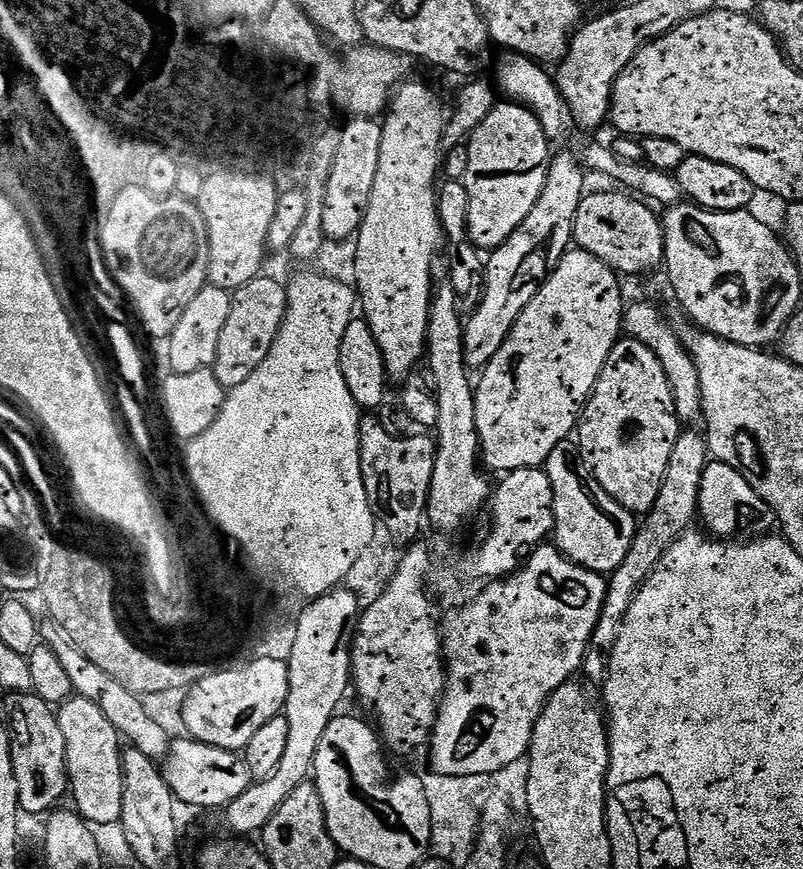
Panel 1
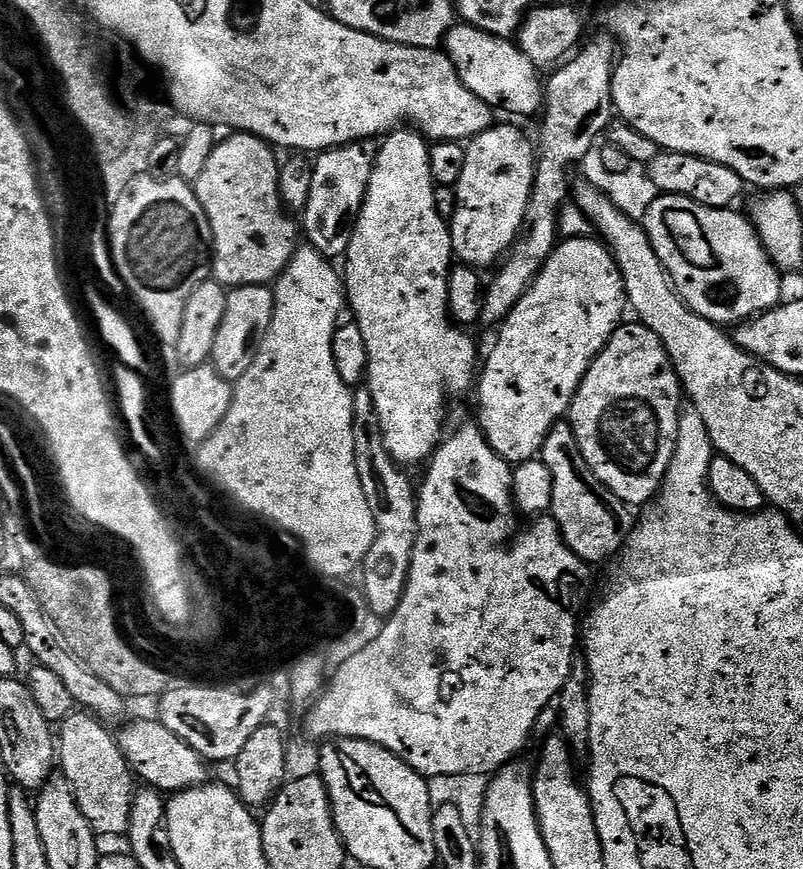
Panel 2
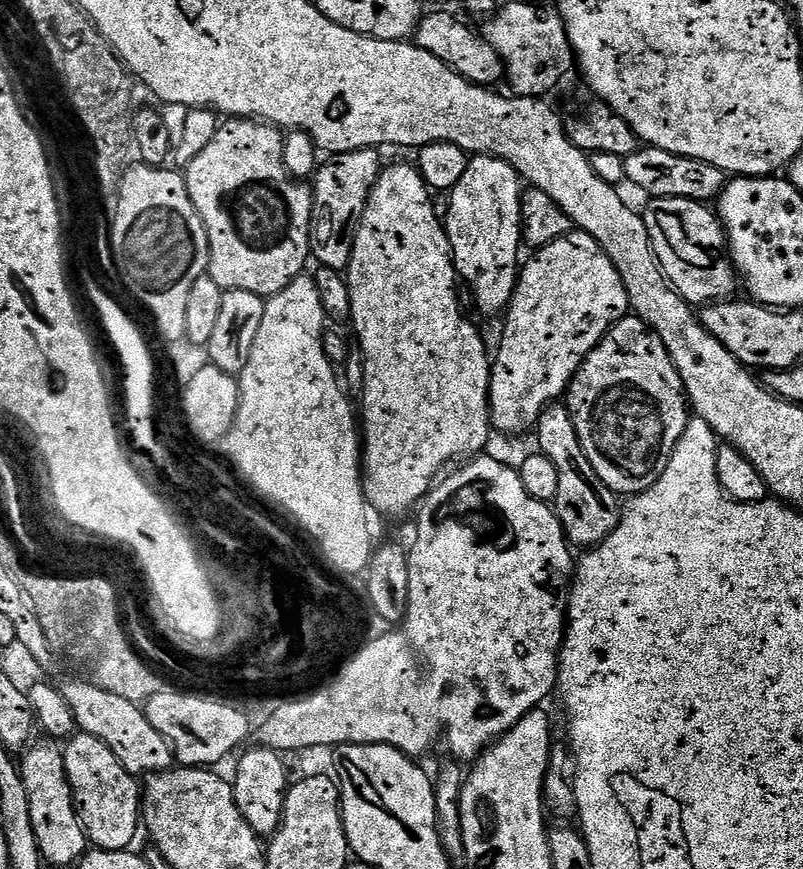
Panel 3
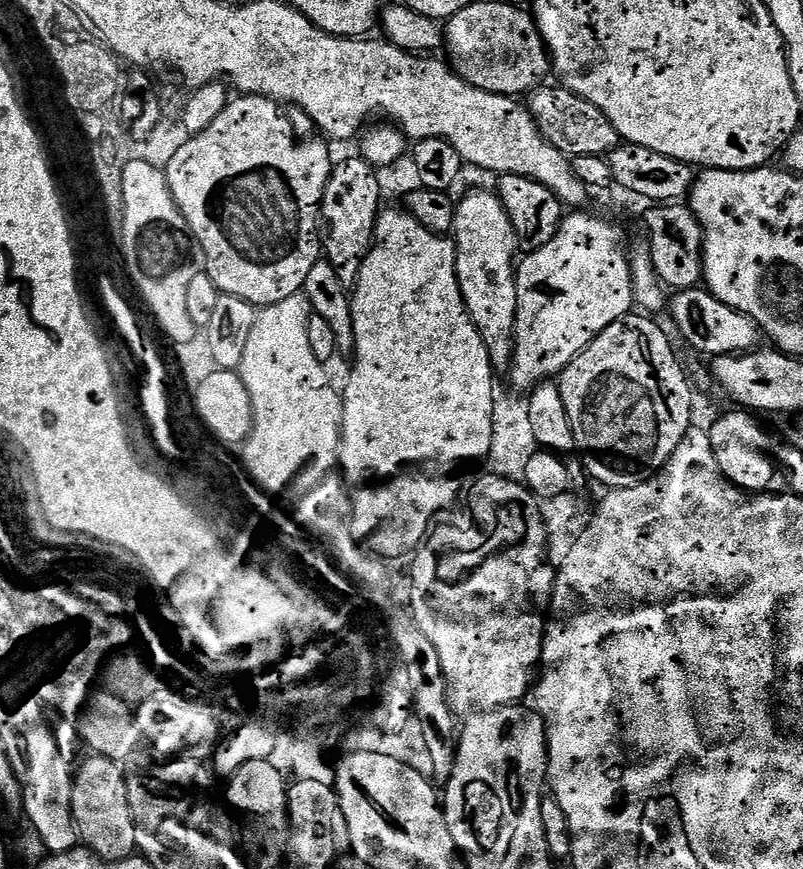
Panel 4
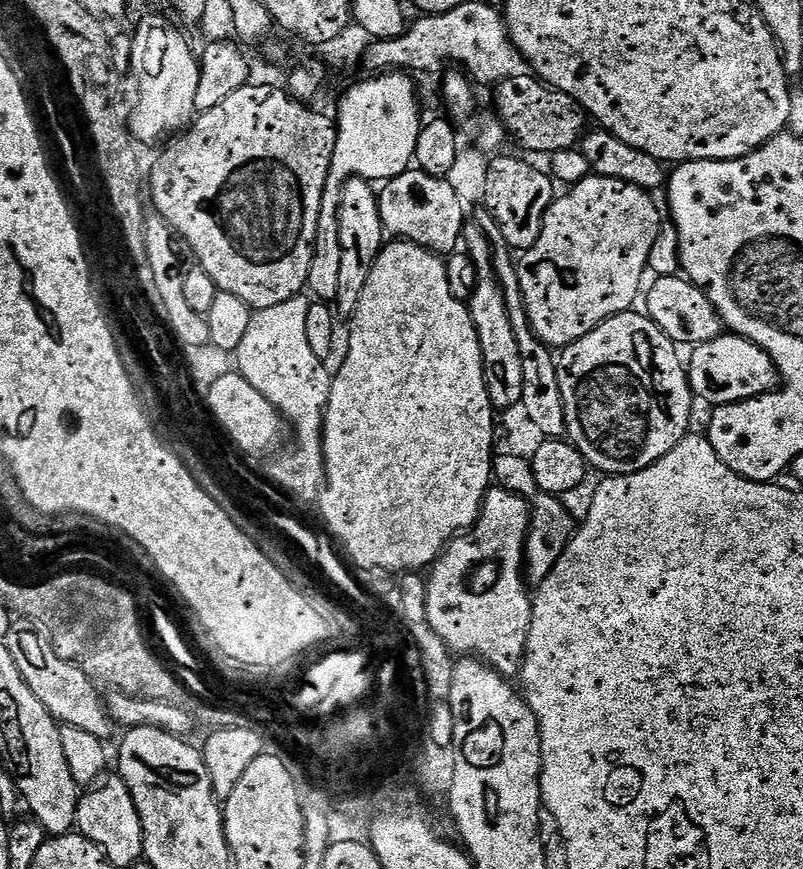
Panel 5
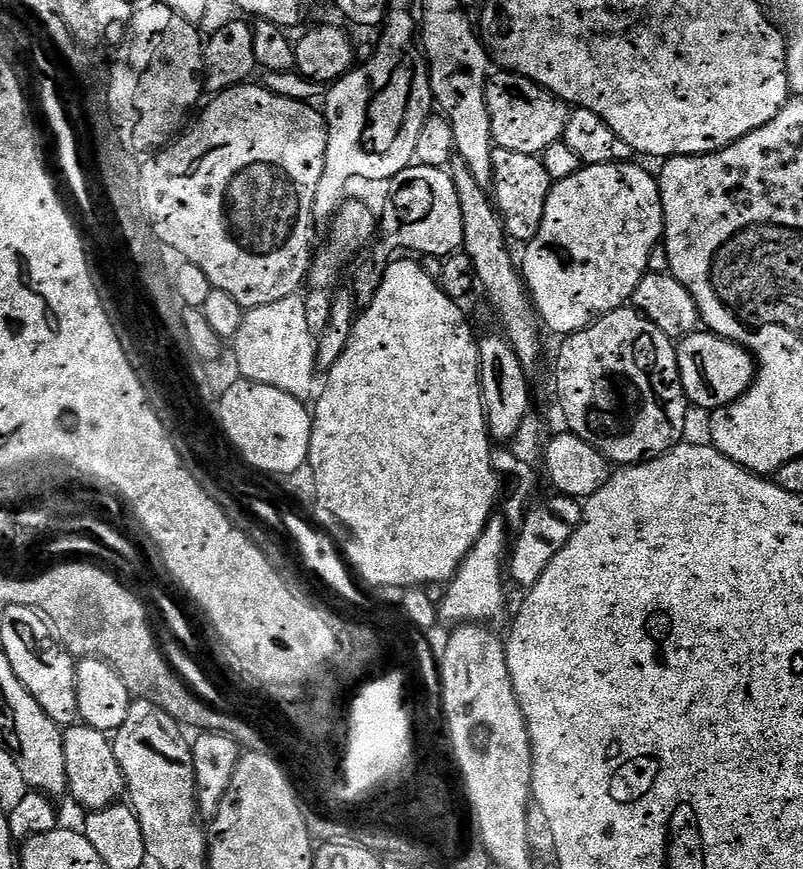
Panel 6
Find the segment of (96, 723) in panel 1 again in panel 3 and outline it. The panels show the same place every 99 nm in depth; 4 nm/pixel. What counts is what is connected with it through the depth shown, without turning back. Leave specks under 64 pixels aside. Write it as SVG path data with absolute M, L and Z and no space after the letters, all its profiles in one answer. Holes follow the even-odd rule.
M80 732L63 745L66 774L72 791L76 817L88 836L88 843L101 852L123 852L133 847L136 831L142 828L142 788L118 762L114 750L98 738Z

